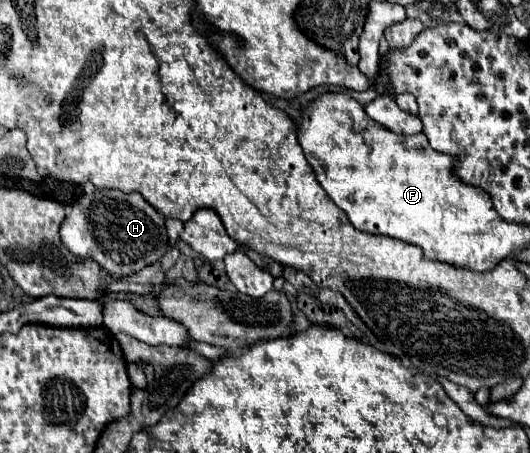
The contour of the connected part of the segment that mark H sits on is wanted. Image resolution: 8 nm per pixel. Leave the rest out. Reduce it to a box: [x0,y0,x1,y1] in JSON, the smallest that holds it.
[61,189,169,277]

